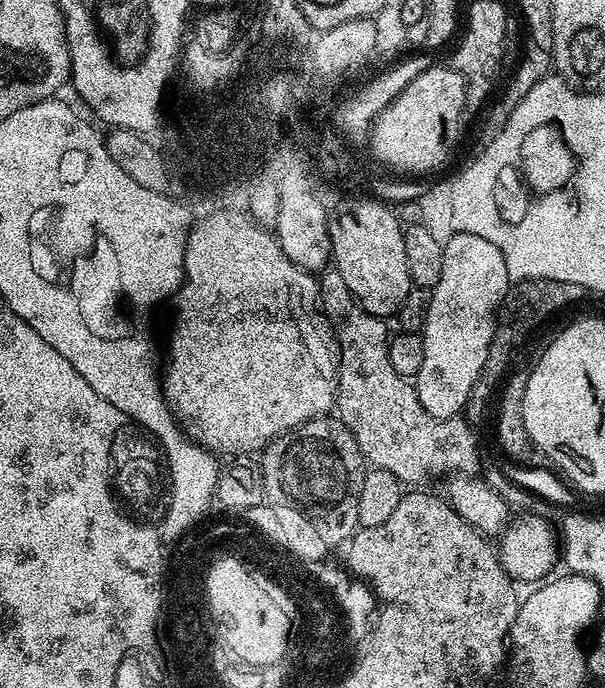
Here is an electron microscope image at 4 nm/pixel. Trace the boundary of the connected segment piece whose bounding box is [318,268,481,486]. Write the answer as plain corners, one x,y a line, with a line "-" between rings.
336,269
321,271
318,285
322,311
331,327
333,324
337,340
334,408
339,420
354,434
354,442
358,442
365,461
371,467
390,470
404,486
424,486
435,476
452,478
457,474
475,473
475,468
481,467
477,433
463,415
452,416
452,422
445,422
431,416
422,402
418,402
413,381
390,366
390,331
384,325
387,323
379,316
371,316
352,297

